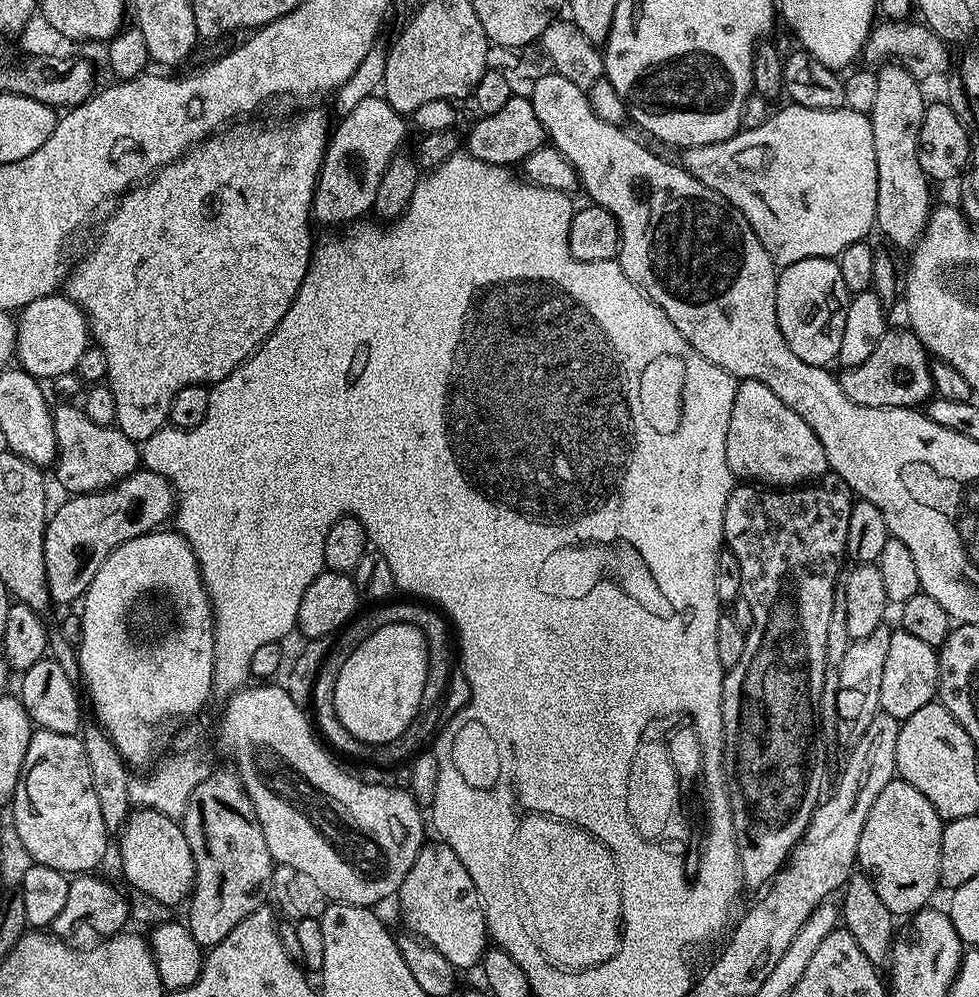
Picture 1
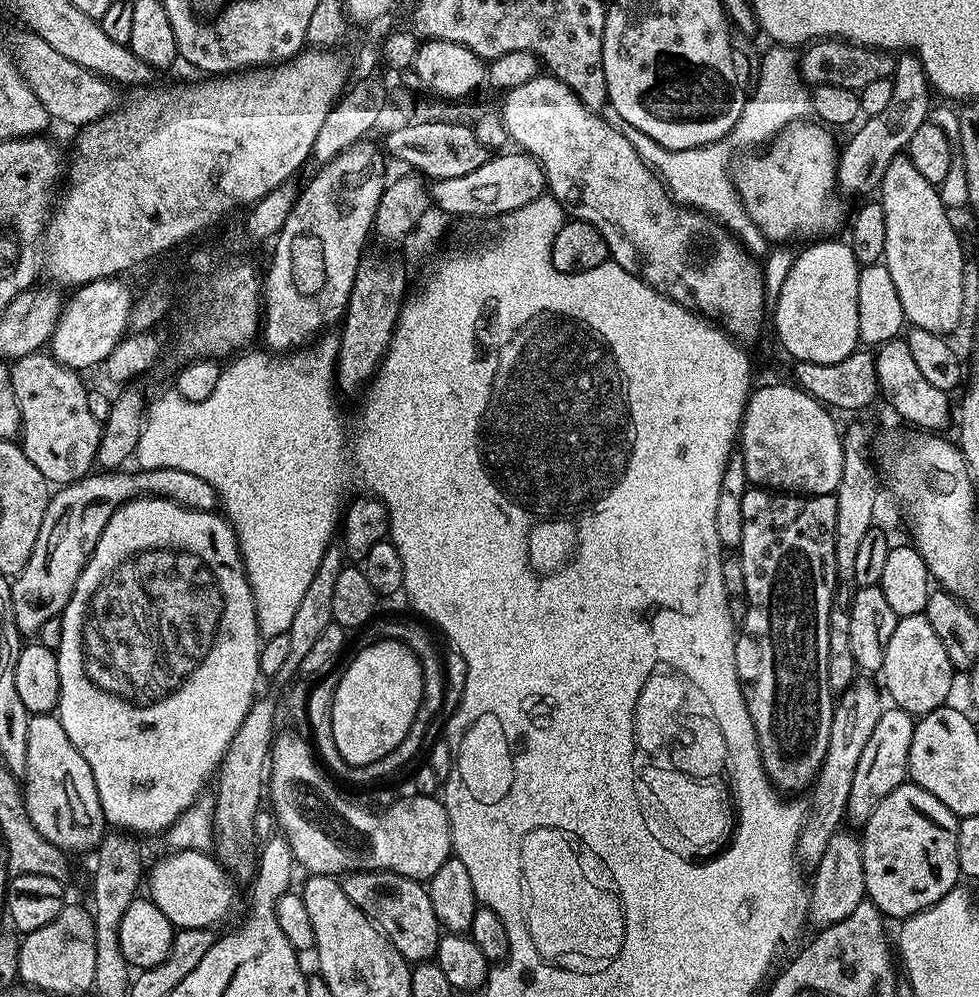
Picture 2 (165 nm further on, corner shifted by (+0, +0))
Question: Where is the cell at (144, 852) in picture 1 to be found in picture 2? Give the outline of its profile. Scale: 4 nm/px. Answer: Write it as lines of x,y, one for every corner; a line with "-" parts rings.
186,850
185,852
168,852
157,862
146,876
147,895
156,903
158,910
170,918
173,929
182,928
212,928
216,926
223,916
228,916
232,912
232,907
236,904
236,888
233,877
229,875
223,864
215,855
208,852
195,852

